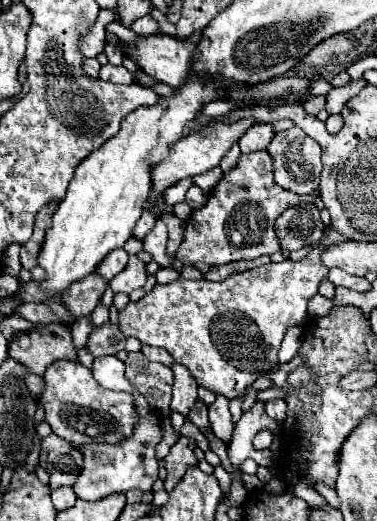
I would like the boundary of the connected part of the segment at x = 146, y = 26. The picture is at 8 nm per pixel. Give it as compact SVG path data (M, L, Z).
M142 16L138 18L132 26L130 26L134 32L138 32L140 36L148 36L148 34L156 34L158 32L158 22L152 18L152 16Z

